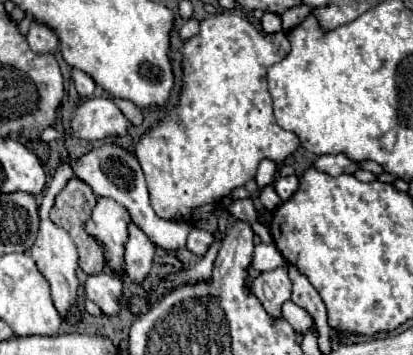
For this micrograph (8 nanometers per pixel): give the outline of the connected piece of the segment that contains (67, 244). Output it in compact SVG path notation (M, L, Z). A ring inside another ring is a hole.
M63 162L63 164L57 168L51 184L47 186L45 198L41 200L41 208L39 208L39 214L41 214L39 236L37 236L37 242L33 244L33 248L31 248L29 254L33 256L37 268L43 272L43 276L45 276L45 278L49 280L49 284L51 284L51 298L53 298L53 304L55 304L59 316L61 316L61 318L67 318L71 324L81 324L81 322L83 322L83 316L81 316L81 310L79 310L79 306L77 306L77 302L79 302L79 294L77 294L77 292L79 292L79 288L81 288L81 282L79 282L79 278L77 278L77 270L79 270L77 248L75 248L71 236L69 236L63 228L55 226L55 224L49 220L49 210L51 210L51 206L53 206L55 196L61 192L61 188L63 188L71 178L73 178L71 164L69 164L69 162Z

